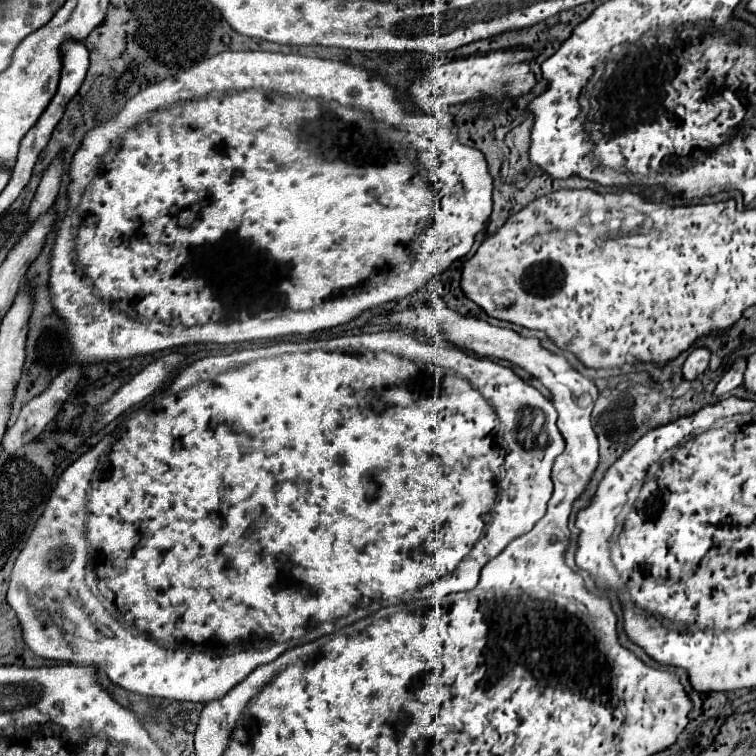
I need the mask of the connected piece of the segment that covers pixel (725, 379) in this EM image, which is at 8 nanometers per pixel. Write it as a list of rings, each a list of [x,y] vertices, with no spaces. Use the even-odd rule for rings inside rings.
[[[744,357],[736,359],[734,365],[730,367],[730,371],[726,371],[726,373],[722,375],[720,383],[718,383],[716,389],[714,389],[714,395],[716,395],[718,399],[722,399],[722,397],[726,397],[734,387],[738,387],[738,385],[742,383],[744,369],[746,369],[746,359],[744,359]]]

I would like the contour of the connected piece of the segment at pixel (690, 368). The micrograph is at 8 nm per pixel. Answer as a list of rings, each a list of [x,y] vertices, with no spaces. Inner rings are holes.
[[[694,349],[688,355],[688,359],[682,367],[682,377],[686,381],[698,379],[698,375],[702,375],[708,369],[708,361],[710,361],[710,351],[708,349]]]

